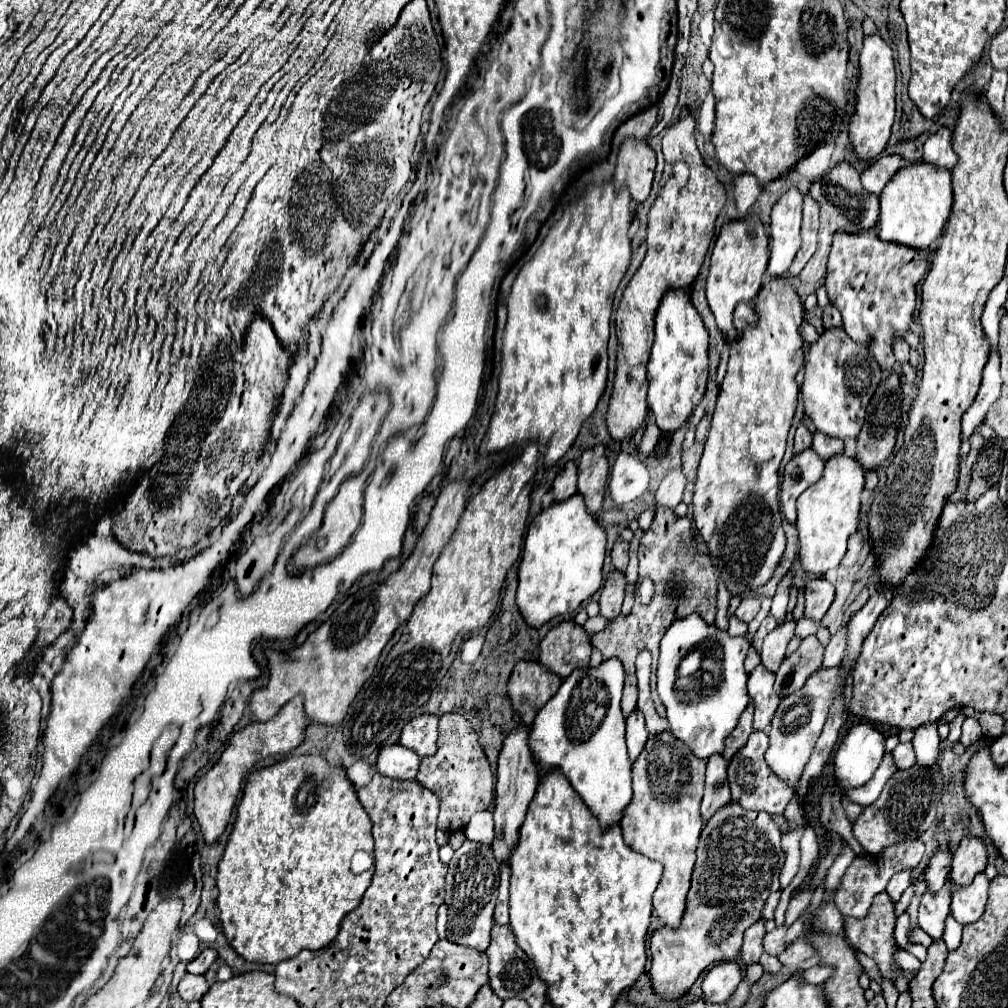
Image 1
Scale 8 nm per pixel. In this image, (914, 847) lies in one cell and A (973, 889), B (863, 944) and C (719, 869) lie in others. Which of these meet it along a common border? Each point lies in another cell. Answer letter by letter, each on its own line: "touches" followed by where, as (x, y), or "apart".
A: apart
B: touches (869, 909)
C: apart

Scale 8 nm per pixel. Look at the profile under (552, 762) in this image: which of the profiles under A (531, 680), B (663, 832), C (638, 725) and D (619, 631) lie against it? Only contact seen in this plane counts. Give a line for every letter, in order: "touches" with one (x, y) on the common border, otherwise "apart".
A: touches (545, 703)
B: touches (631, 794)
C: touches (625, 741)
D: touches (623, 682)

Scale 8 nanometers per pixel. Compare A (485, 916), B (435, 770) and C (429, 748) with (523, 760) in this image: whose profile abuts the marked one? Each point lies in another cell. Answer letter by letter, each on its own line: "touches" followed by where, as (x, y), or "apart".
A: touches (494, 855)
B: touches (493, 791)
C: apart

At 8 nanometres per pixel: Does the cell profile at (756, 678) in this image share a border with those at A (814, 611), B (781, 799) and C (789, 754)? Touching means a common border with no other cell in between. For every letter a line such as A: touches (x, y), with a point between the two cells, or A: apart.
A: apart
B: touches (761, 730)
C: touches (773, 715)

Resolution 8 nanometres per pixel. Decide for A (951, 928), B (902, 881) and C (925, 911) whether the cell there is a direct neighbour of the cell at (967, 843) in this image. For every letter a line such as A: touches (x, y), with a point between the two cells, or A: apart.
A: apart
B: apart
C: touches (949, 886)

